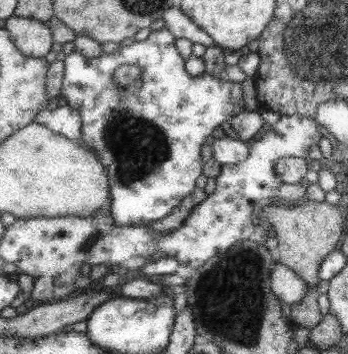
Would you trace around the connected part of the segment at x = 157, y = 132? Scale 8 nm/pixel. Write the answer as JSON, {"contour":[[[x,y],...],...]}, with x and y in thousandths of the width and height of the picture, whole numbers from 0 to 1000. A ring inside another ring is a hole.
{"contour":[[[474,79],[422,88],[422,93],[405,102],[399,110],[382,110],[365,121],[345,127],[328,147],[307,153],[296,150],[287,158],[247,164],[236,158],[236,150],[210,144],[190,155],[181,167],[181,218],[175,229],[175,257],[167,277],[178,282],[190,297],[204,299],[224,314],[233,333],[233,387],[244,404],[253,404],[270,435],[282,444],[287,460],[302,469],[305,492],[313,497],[313,537],[316,537],[316,576],[310,585],[310,605],[316,621],[328,633],[345,638],[399,638],[420,641],[425,630],[448,627],[448,621],[474,619],[489,599],[497,596],[511,576],[520,576],[534,554],[552,551],[552,542],[563,537],[566,506],[575,500],[575,480],[580,480],[583,460],[575,458],[575,424],[580,424],[580,407],[612,404],[609,367],[621,356],[632,356],[638,345],[681,325],[690,314],[704,311],[698,288],[698,263],[690,251],[690,234],[672,229],[626,226],[626,218],[603,215],[601,209],[580,206],[578,212],[552,218],[546,209],[529,201],[529,172],[517,155],[506,147],[500,133],[503,105],[497,93],[483,90]],[[356,184],[385,184],[397,189],[405,203],[402,243],[376,266],[353,263],[345,251],[330,246],[325,229],[325,203],[342,189]]]}

